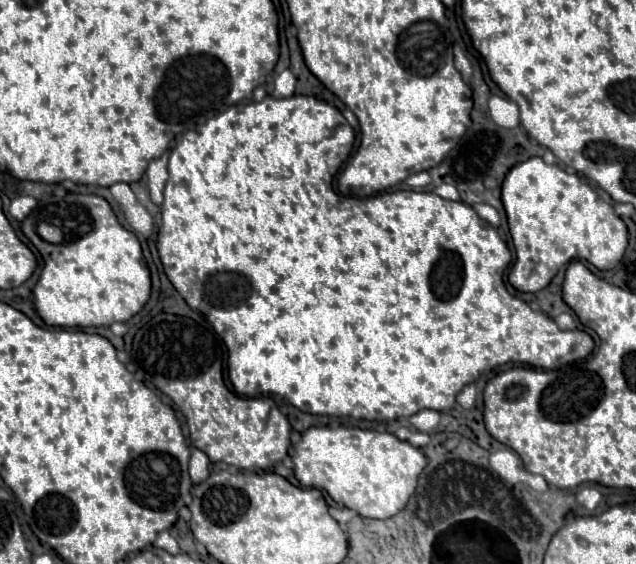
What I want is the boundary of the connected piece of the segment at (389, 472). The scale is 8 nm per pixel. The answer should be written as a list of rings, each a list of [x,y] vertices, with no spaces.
[[[340,425],[311,427],[294,447],[294,473],[306,487],[328,491],[328,495],[362,517],[388,519],[400,513],[418,485],[418,475],[428,465],[422,449],[400,441],[388,431],[368,431]]]

